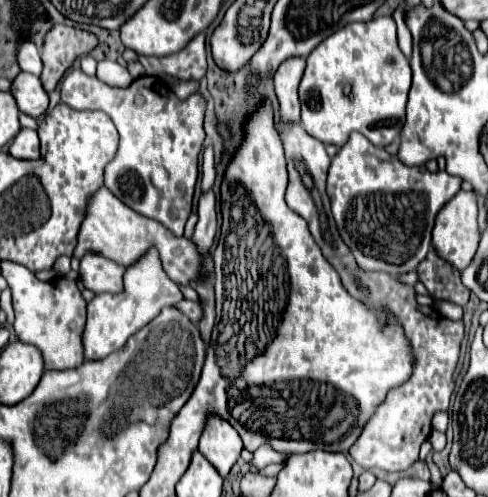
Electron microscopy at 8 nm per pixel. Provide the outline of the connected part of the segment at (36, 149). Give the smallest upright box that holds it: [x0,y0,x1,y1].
[10,129,40,159]

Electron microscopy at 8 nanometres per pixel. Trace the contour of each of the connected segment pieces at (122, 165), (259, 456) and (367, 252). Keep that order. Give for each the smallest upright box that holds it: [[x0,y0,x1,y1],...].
[[60,69,206,235],[252,445,288,469],[326,133,462,275]]

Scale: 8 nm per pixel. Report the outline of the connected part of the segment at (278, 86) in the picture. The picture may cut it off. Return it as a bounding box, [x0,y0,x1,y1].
[274,57,306,121]

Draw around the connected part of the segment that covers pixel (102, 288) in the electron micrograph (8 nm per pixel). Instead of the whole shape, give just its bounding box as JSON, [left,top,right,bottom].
[80,255,126,293]

